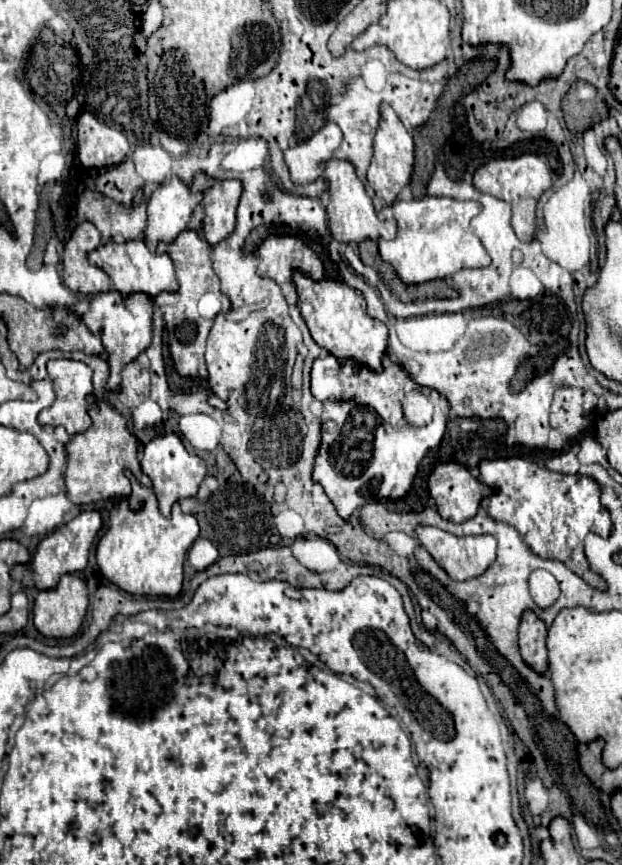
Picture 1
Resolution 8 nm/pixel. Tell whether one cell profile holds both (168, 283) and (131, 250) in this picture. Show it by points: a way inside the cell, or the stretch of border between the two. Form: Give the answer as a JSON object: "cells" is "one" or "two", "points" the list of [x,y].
{"cells":"one","points":[[151,281]]}

